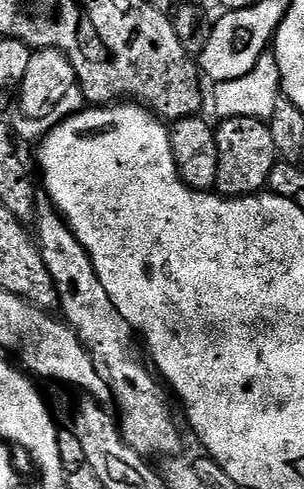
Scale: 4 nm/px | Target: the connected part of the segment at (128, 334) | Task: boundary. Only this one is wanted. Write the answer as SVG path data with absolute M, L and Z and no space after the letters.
M46 193L40 194L35 200L33 235L43 253L45 269L49 269L49 277L53 277L55 282L59 298L57 307L58 310L63 310L62 318L68 327L75 330L75 336L91 354L96 371L105 387L107 383L116 405L119 406L117 422L123 439L144 457L178 456L179 427L171 416L171 403L167 400L168 388L156 378L150 366L147 368L143 364L142 357L135 352L135 328L129 325L129 321L125 321L125 317L121 317L117 305L109 301L109 293L105 293L105 285L101 285L101 277L97 277L97 269L93 269L89 253L81 245L81 241L77 241L66 219L55 210L55 204Z

